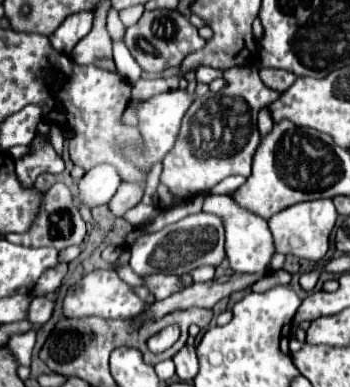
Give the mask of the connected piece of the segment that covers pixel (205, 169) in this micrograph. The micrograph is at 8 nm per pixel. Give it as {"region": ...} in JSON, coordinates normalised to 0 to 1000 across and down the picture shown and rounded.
{"region":[[[726,171],[651,176],[640,181],[640,207],[646,222],[629,238],[594,238],[549,264],[520,305],[497,382],[469,403],[457,465],[514,517],[543,517],[577,491],[611,486],[646,455],[714,455],[720,408],[743,372],[731,300],[749,274],[766,274],[771,258],[800,248],[800,238],[754,227],[749,207],[737,202],[737,176]]]}

